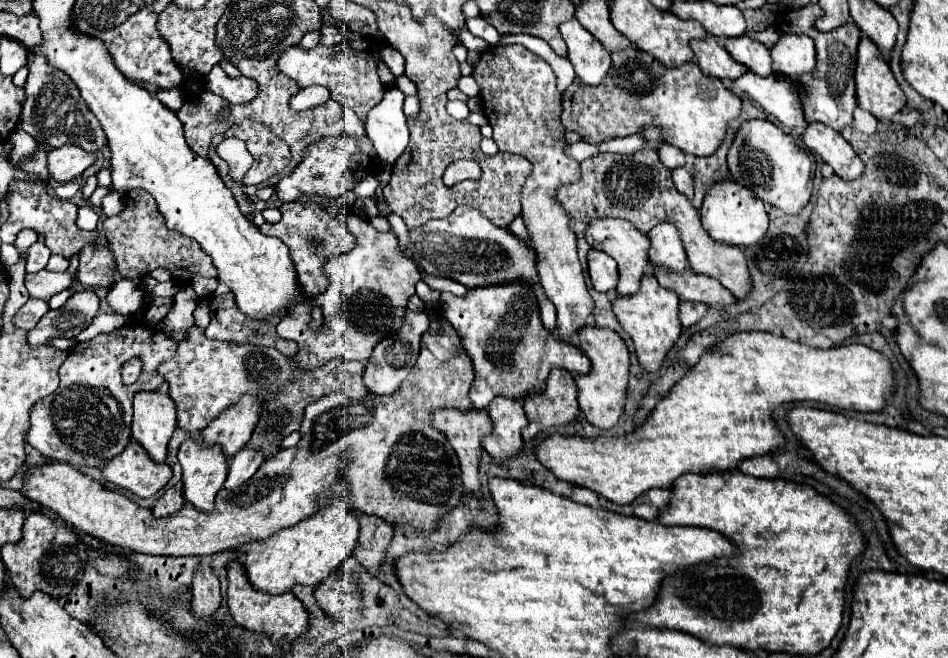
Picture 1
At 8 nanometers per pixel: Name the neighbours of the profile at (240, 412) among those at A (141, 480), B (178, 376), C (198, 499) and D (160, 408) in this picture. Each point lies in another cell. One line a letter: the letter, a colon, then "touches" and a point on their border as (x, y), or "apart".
A: apart
B: touches (234, 405)
C: touches (212, 445)
D: apart

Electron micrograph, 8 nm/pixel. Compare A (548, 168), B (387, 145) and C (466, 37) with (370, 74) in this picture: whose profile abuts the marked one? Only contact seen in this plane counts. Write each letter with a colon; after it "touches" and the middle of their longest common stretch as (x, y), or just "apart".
A: apart
B: touches (375, 105)
C: apart

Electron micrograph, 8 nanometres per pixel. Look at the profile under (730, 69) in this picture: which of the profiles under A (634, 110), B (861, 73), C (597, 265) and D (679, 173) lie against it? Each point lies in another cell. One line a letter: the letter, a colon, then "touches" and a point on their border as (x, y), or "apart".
A: touches (705, 73)
B: apart
C: apart
D: apart

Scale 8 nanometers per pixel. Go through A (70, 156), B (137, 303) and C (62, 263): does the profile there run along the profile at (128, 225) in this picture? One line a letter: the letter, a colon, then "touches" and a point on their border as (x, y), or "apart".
A: apart
B: touches (131, 279)
C: apart

